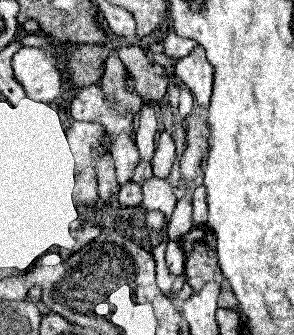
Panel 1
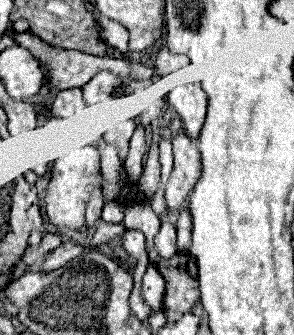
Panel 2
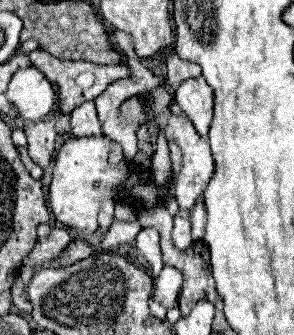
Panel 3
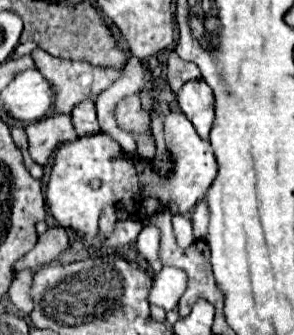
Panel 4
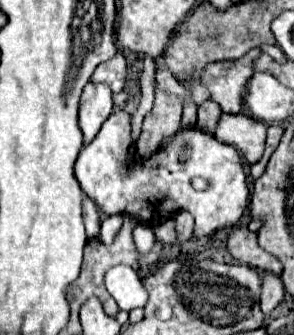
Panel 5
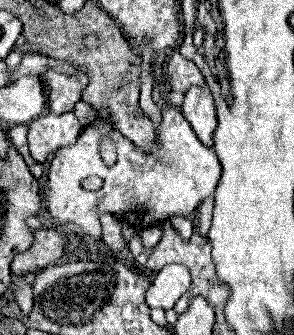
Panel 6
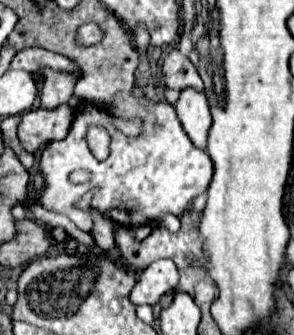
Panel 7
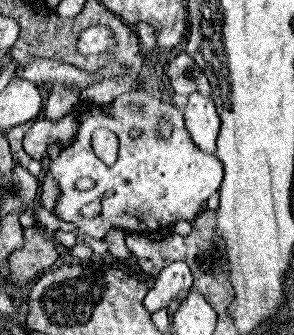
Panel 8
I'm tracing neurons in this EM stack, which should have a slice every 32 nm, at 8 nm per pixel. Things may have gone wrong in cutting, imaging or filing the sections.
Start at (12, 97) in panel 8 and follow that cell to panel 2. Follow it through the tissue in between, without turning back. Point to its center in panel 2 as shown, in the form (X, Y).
(23, 74)

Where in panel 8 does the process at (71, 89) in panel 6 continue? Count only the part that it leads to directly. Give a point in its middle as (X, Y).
(63, 100)

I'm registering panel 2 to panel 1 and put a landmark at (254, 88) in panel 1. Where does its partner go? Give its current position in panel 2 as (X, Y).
(249, 125)

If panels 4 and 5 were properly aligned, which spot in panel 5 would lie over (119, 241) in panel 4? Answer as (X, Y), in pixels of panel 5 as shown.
(174, 241)

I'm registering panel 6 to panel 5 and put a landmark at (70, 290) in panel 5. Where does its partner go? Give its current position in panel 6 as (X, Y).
(223, 290)

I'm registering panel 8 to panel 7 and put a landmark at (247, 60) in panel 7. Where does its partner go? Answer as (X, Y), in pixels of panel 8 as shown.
(252, 60)

